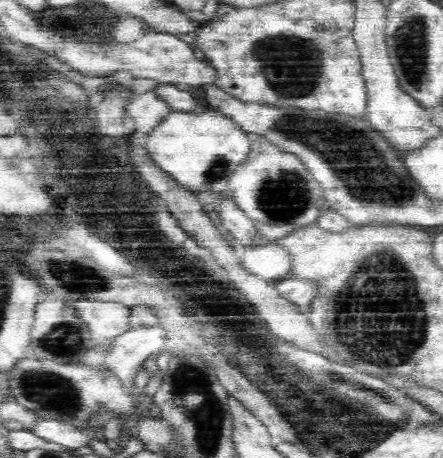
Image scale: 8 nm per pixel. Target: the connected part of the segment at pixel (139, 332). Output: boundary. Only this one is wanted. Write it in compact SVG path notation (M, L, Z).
M137 325L114 338L112 350L103 358L103 363L111 367L133 391L135 366L150 355L167 347L167 329L159 325Z

